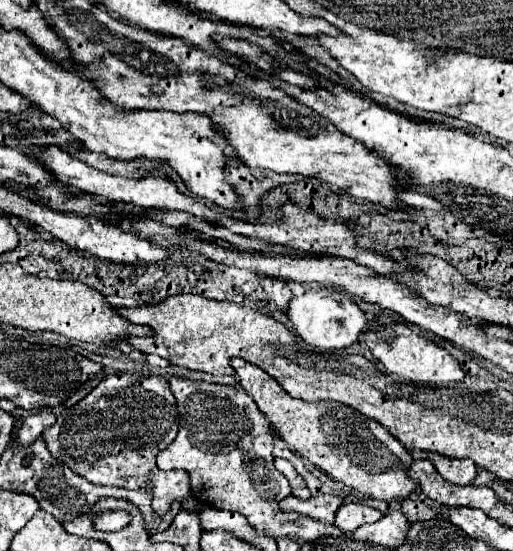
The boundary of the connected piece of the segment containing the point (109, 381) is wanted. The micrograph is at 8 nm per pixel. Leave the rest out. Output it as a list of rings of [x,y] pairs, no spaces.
[[[114,374],[102,380],[76,406],[64,410],[54,428],[46,430],[44,442],[56,460],[94,484],[152,490],[152,510],[156,516],[164,516],[174,500],[194,498],[186,472],[164,472],[156,466],[156,454],[174,440],[176,432],[176,398],[162,376]]]

